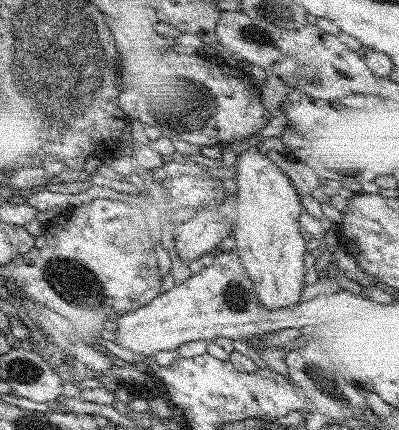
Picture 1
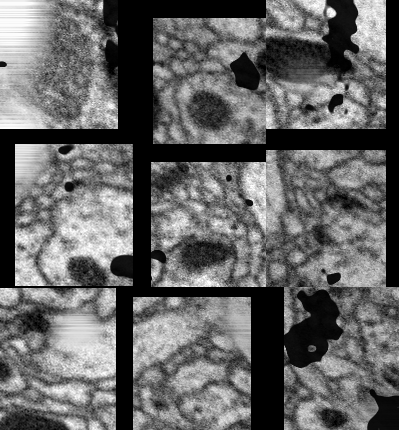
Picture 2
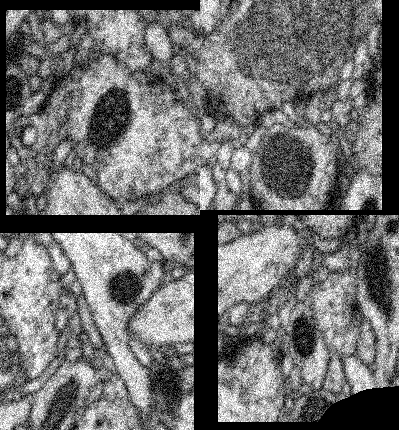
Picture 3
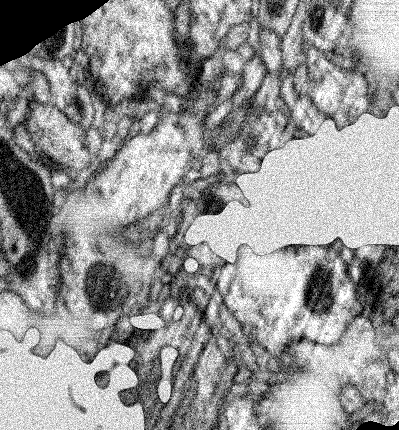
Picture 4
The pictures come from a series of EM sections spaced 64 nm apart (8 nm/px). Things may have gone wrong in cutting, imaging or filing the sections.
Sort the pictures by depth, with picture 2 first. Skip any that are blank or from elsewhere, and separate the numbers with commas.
2, 4, 3, 1

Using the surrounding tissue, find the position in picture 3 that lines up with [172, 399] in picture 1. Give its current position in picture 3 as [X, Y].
[9, 253]

